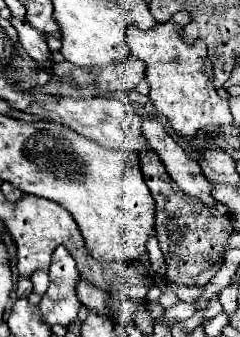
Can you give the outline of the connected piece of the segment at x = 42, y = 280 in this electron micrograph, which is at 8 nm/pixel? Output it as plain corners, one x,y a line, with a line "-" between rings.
39,270
39,272
35,272
35,274
31,276
31,282
33,282
33,292
35,292
35,294
39,294
39,296
43,296
43,294
45,294
45,290
47,290
47,284
49,284
47,274

